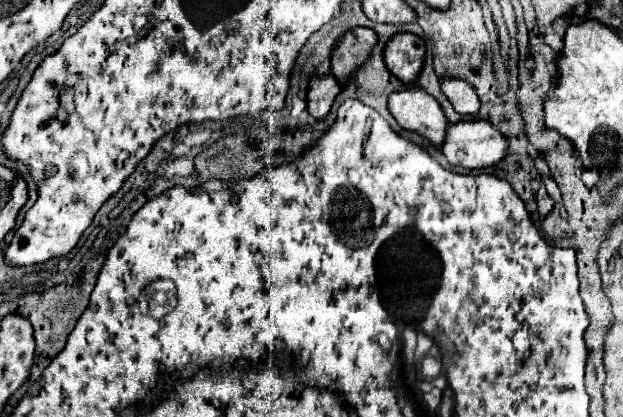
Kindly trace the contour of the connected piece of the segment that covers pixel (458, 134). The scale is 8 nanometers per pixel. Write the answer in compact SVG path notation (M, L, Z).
M487 120L449 124L441 152L451 166L487 168L497 164L507 150L507 140Z

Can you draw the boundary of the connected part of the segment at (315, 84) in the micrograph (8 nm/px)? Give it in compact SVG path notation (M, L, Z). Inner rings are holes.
M333 74L311 78L309 92L307 92L309 114L315 116L315 118L325 118L339 92L341 92L341 86L339 86L339 82L335 80Z

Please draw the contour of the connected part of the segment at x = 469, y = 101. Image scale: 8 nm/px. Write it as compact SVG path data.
M441 78L441 88L451 106L459 114L477 114L479 112L479 96L475 94L473 86L465 80L457 78Z

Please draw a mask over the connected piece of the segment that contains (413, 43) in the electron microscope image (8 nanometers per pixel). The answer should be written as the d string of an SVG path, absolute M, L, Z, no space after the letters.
M399 32L397 36L391 36L383 52L387 68L403 84L413 82L419 76L423 56L425 56L425 42L411 32Z

